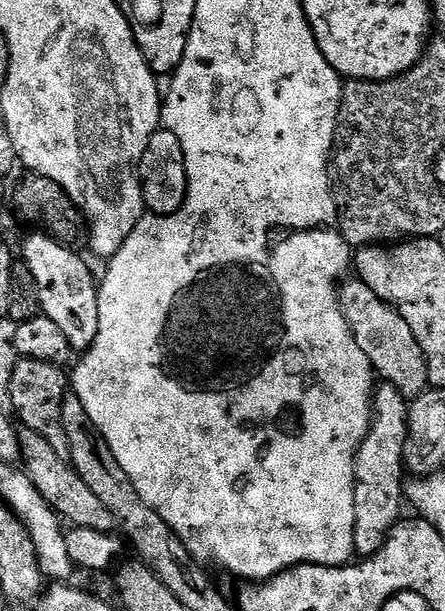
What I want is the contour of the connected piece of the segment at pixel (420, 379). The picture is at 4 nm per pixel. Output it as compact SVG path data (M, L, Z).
M356 278L349 279L346 279L339 288L343 318L347 318L351 334L355 334L359 350L367 354L374 373L380 379L382 376L385 379L382 381L388 387L399 390L403 397L416 398L425 395L429 388L427 364L419 342L415 342L415 334L411 334L411 326L407 326L403 317L391 305L383 302L383 298L379 298L379 294L371 290L371 286Z

